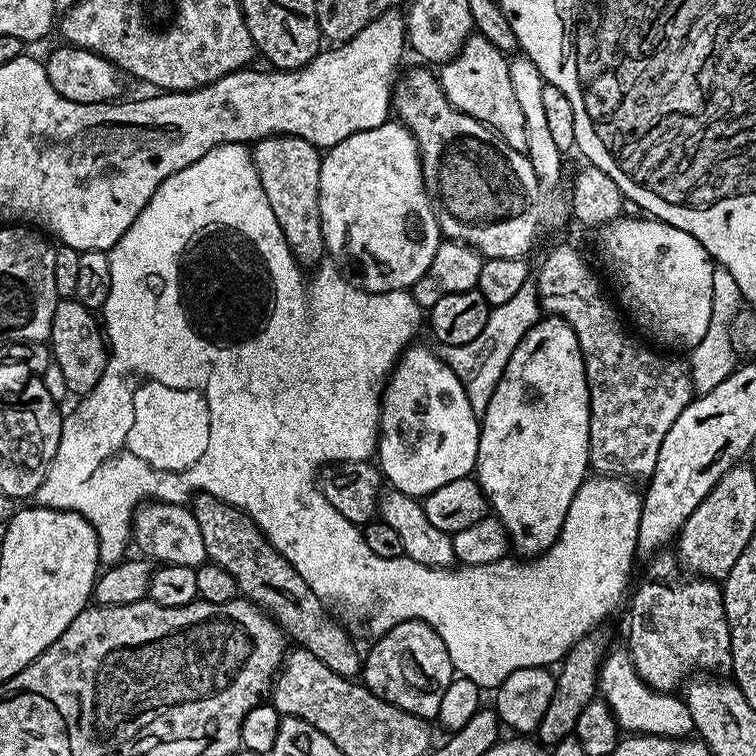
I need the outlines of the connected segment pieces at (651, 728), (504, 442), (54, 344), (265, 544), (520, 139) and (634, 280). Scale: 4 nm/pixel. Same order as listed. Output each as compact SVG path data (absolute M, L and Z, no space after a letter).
M623 647L614 648L603 657L600 665L598 692L602 699L608 703L612 713L616 715L616 722L621 729L628 734L687 737L693 731L687 703L681 697L679 700L679 695L654 691L640 677L638 670L634 670L631 654Z
M549 315L536 321L528 333L518 342L514 354L510 354L510 362L506 362L506 370L502 370L502 378L498 386L494 386L494 396L490 398L490 406L482 413L480 420L480 437L478 438L478 458L474 469L474 479L480 484L484 491L485 498L488 499L489 509L494 513L495 519L499 520L513 549L517 548L521 552L519 555L524 558L536 558L540 553L545 552L558 538L562 526L566 522L566 514L570 510L570 502L574 502L574 494L582 486L582 482L589 475L590 465L588 455L590 454L590 390L588 389L588 379L584 369L584 359L578 346L578 338L574 330L567 322L559 316Z
M74 298L57 299L47 343L52 349L55 371L62 374L65 389L69 388L76 398L83 398L98 386L98 378L102 378L104 367L108 365L109 349L101 321L93 309L82 306Z
M203 494L191 497L190 507L198 522L198 530L202 530L208 560L232 575L237 593L243 599L252 601L261 612L279 624L280 631L289 641L296 640L292 642L314 654L318 662L326 662L334 674L349 678L361 675L362 652L348 637L347 630L343 628L345 625L327 612L329 609L325 601L314 594L306 582L302 582L302 574L298 574L298 570L294 570L294 566L286 562L278 550L274 550L274 546L260 533L260 527L245 512Z
M473 34L465 40L460 51L444 63L438 75L446 98L455 108L462 110L462 114L470 114L470 118L487 124L511 148L524 153L526 122L522 119L522 110L518 107L514 86L510 83L508 62L509 57L500 52L498 46L486 42L486 38L479 34Z
M644 214L628 215L617 216L595 233L600 256L620 287L619 307L628 308L627 319L632 319L649 341L660 340L661 349L696 348L710 327L714 298L712 257L702 242L686 234L686 230Z

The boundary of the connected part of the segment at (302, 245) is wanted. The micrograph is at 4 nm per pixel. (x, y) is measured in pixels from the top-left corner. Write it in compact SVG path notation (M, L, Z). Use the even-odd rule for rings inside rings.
M270 136L255 141L251 153L263 193L266 194L266 200L274 211L274 218L278 221L296 263L302 268L316 265L326 254L318 190L323 160L321 151L297 136Z

